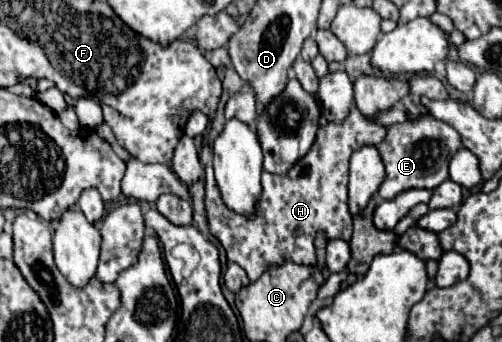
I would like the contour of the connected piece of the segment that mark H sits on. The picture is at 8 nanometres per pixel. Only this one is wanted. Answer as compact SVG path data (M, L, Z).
M352 107L348 119L342 125L328 123L318 129L312 149L286 173L272 175L262 173L262 197L258 203L256 219L246 219L230 211L216 187L214 169L212 169L212 147L204 145L200 161L206 171L206 215L210 233L220 239L226 249L228 261L238 263L250 277L256 281L268 267L282 265L286 261L316 265L316 247L314 237L318 231L324 231L326 241L342 239L350 241L352 237L352 217L348 211L348 167L354 149L366 145L380 145L386 137L386 127L376 123L372 117L364 117L356 107Z

